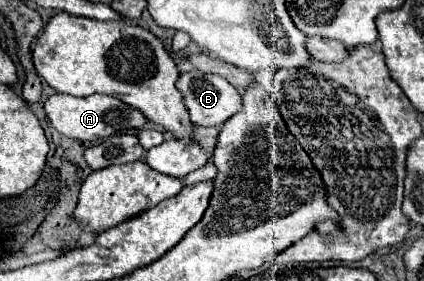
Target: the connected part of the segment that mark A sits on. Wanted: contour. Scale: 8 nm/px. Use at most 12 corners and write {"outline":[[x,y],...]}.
{"outline":[[53,94],[45,114],[63,136],[95,142],[149,122],[115,96]]}

